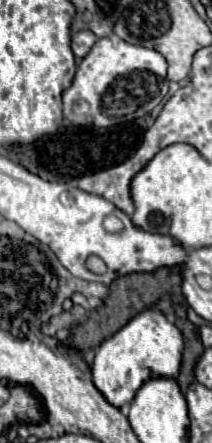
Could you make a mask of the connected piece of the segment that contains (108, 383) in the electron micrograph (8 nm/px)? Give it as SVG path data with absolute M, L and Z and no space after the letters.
M144 310L114 336L96 348L92 364L92 382L100 394L116 408L132 402L142 382L150 378L176 378L180 370L184 340L180 330L158 310Z

